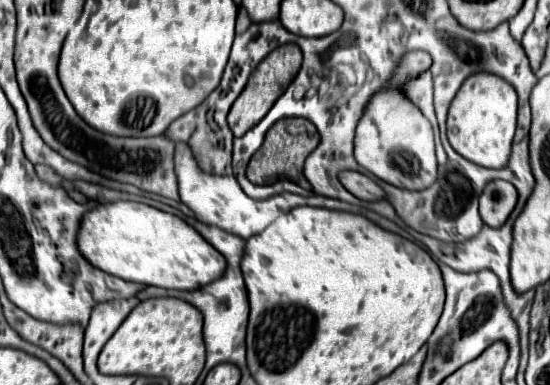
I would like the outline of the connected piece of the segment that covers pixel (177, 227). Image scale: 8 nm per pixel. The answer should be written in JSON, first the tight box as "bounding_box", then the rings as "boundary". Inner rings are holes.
{"bounding_box":[76,201,226,291],"boundary":[[[114,201],[88,211],[76,233],[78,251],[96,269],[140,285],[192,291],[212,283],[226,269],[226,261],[186,221],[156,207]]]}

